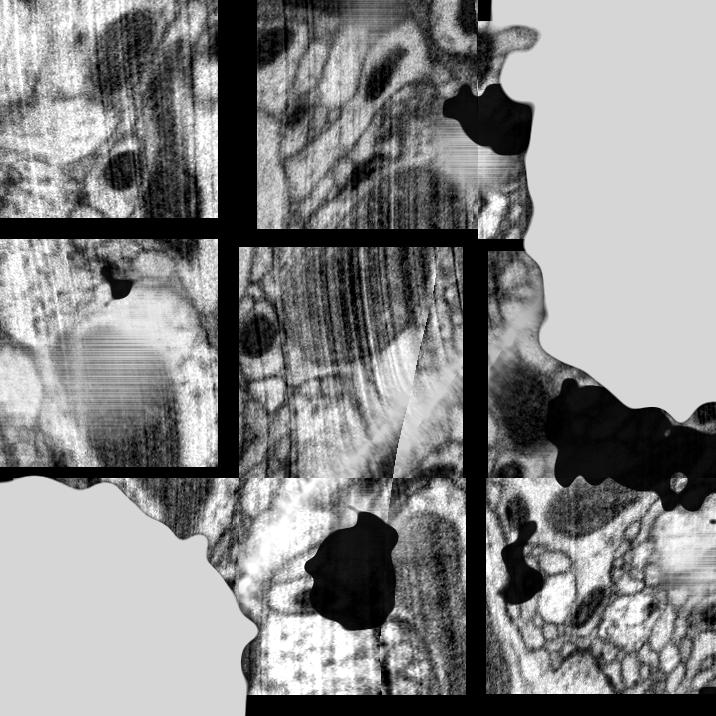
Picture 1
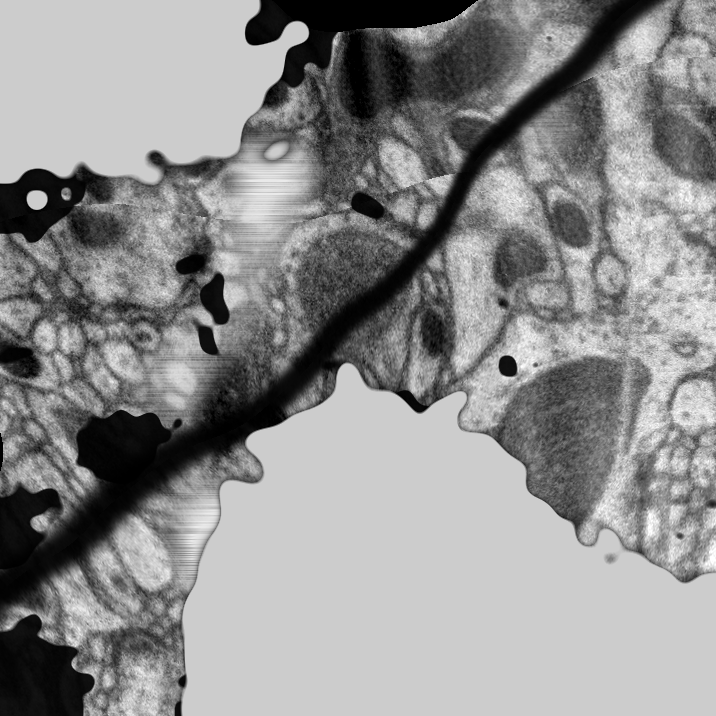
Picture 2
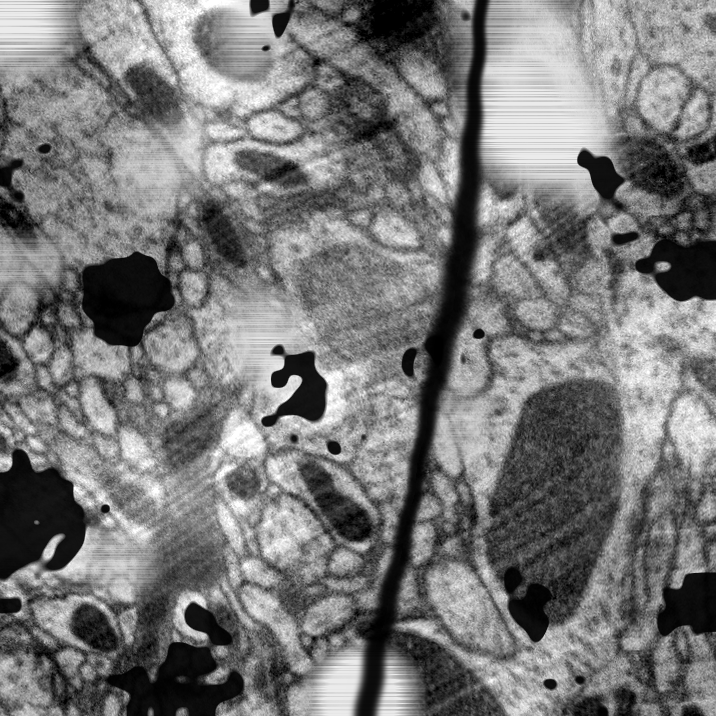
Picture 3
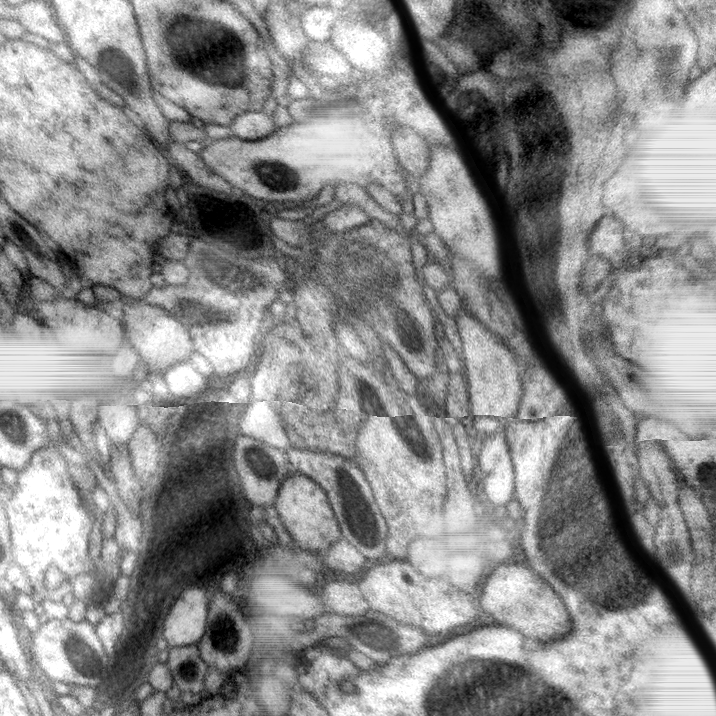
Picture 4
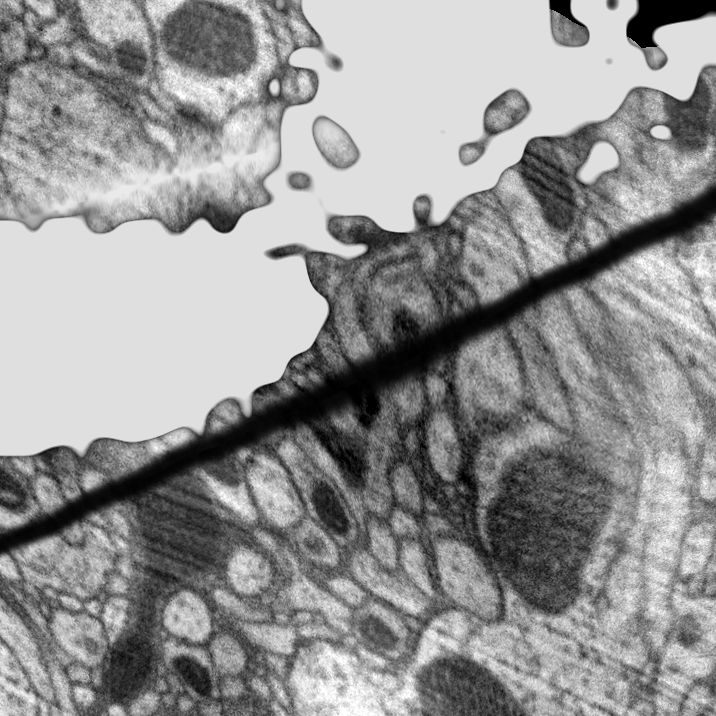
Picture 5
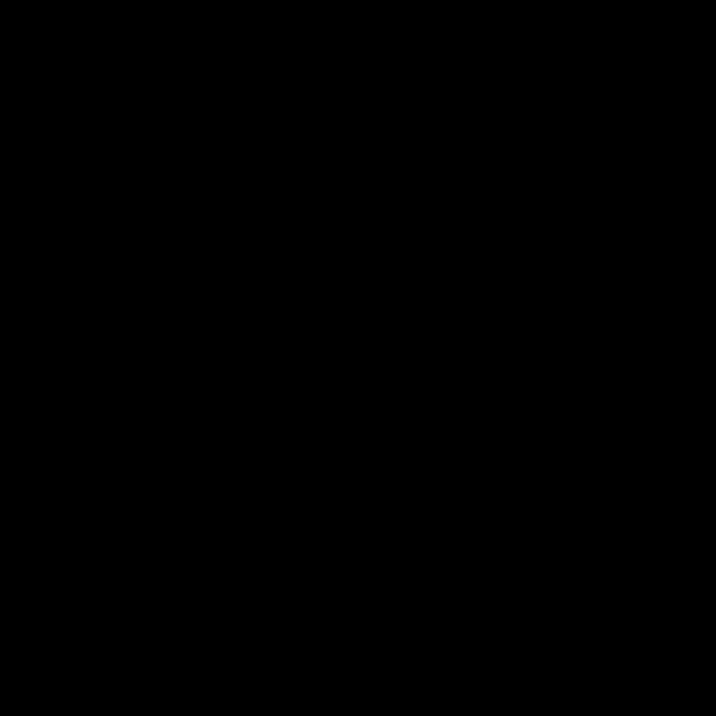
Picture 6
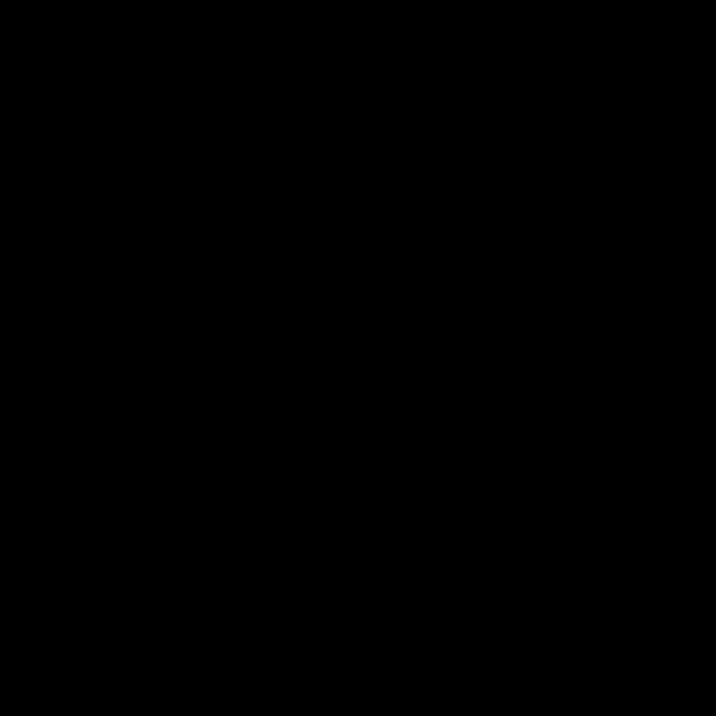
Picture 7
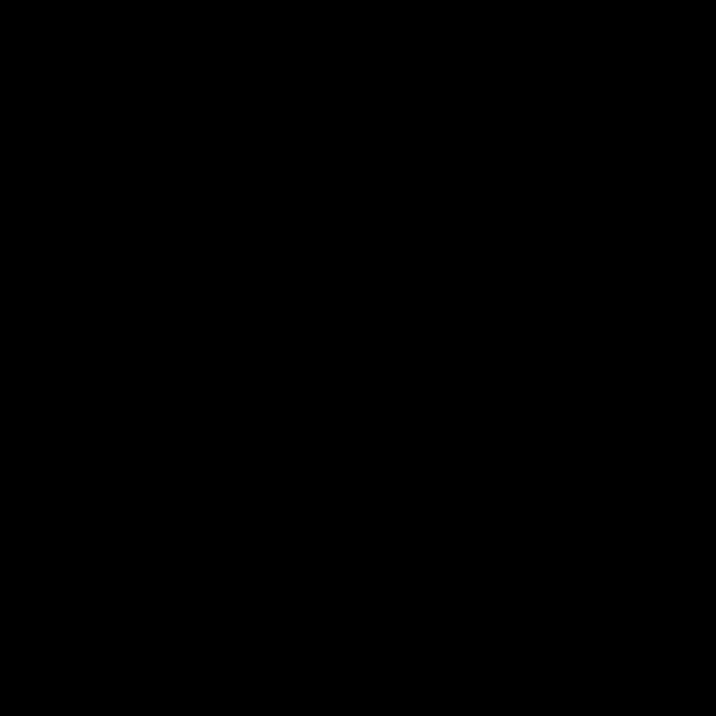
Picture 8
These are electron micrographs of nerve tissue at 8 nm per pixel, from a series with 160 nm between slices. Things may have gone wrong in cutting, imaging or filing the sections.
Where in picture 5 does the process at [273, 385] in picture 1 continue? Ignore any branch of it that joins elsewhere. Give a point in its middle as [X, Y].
[442, 453]

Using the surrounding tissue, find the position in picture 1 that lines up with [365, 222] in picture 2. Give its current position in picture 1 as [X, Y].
[396, 174]

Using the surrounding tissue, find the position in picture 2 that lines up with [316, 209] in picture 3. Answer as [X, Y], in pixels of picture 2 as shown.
[338, 218]

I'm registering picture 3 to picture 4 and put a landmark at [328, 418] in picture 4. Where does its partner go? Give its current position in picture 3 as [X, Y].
[304, 431]

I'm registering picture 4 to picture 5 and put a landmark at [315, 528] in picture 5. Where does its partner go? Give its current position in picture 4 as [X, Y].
[344, 546]

